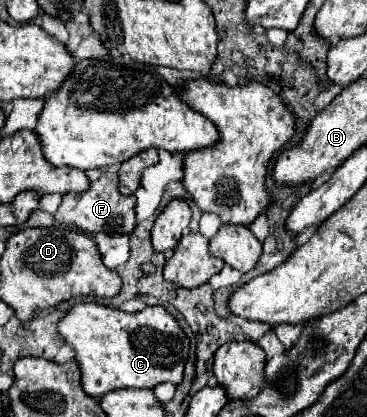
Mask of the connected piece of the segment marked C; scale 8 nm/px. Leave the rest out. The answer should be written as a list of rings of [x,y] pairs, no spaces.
[[[80,302],[60,320],[58,332],[74,348],[82,368],[82,388],[92,398],[120,388],[154,388],[160,382],[178,386],[182,382],[190,342],[176,318],[162,306],[128,314],[110,306]]]

